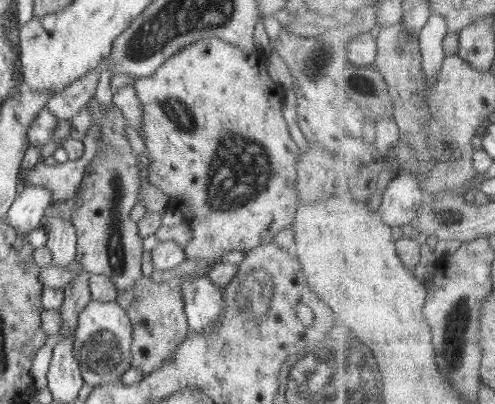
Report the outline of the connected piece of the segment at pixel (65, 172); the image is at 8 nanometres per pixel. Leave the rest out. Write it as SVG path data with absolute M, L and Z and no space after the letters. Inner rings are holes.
M94 123L87 130L82 143L84 155L71 163L69 159L64 163L47 165L38 162L32 169L19 171L18 187L21 189L28 184L44 186L52 193L53 202L66 203L68 199L74 199L81 186L85 175L85 167L93 161L98 149L98 123Z

